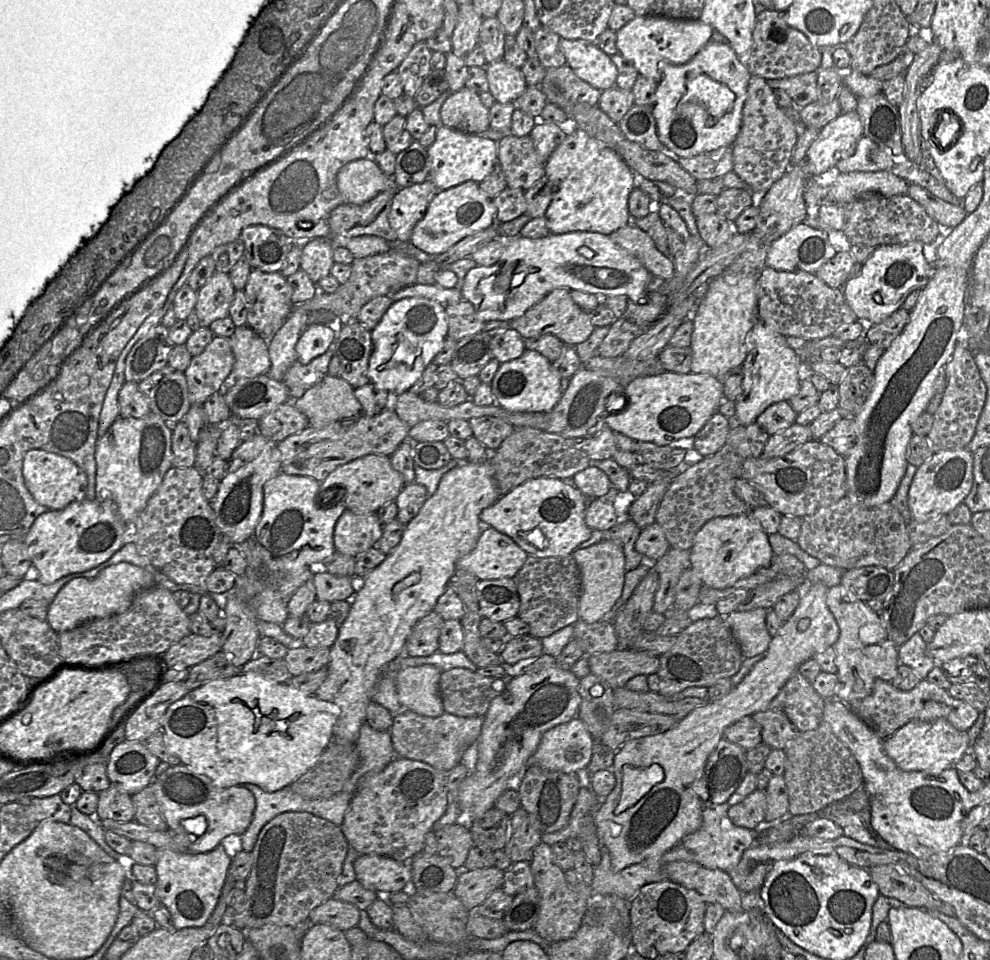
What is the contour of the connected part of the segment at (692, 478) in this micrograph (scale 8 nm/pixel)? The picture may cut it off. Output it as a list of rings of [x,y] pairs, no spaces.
[[[754,422],[748,425],[731,423],[724,446],[711,456],[690,466],[670,483],[655,516],[672,548],[690,550],[693,539],[701,527],[715,517],[748,514],[751,508],[733,491],[733,479],[740,478],[743,462],[757,458],[770,438],[766,431]]]

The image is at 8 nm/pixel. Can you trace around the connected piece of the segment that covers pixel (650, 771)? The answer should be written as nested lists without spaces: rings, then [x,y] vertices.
[[[822,583],[812,584],[811,588],[801,596],[792,616],[783,623],[778,633],[772,638],[764,658],[757,662],[727,695],[719,700],[709,701],[705,705],[696,707],[684,718],[678,720],[669,730],[628,741],[616,751],[611,767],[616,784],[607,797],[602,799],[594,817],[600,849],[601,844],[608,849],[613,871],[619,872],[633,864],[661,857],[686,836],[700,828],[704,803],[695,793],[692,785],[702,779],[706,761],[723,739],[725,729],[744,717],[750,717],[757,712],[766,710],[770,702],[803,663],[826,648],[833,647],[838,640],[839,627],[827,606],[827,592],[828,588]]]

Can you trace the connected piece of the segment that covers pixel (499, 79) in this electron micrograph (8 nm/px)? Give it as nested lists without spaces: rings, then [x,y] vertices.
[[[504,59],[487,63],[484,68],[489,92],[496,102],[514,102],[528,87],[522,70],[509,65]]]

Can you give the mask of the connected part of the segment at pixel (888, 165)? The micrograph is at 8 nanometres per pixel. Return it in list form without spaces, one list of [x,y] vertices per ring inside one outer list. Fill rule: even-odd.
[[[862,136],[855,152],[847,159],[840,160],[836,169],[840,173],[890,171],[894,165],[890,151]]]

